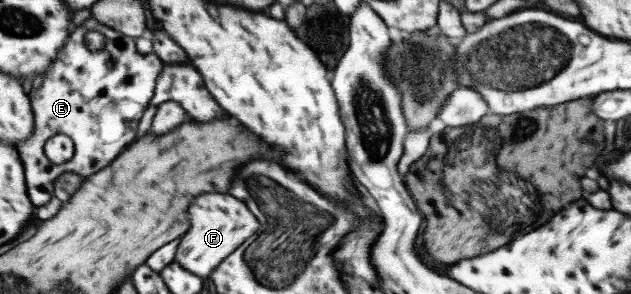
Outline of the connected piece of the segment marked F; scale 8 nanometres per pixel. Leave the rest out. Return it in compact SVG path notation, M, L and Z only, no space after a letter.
M231 194L199 196L199 202L191 206L191 224L193 226L185 234L187 238L183 238L175 260L192 274L203 278L209 278L217 266L222 264L227 256L231 256L245 238L249 238L259 228L259 222L251 216L245 204Z

